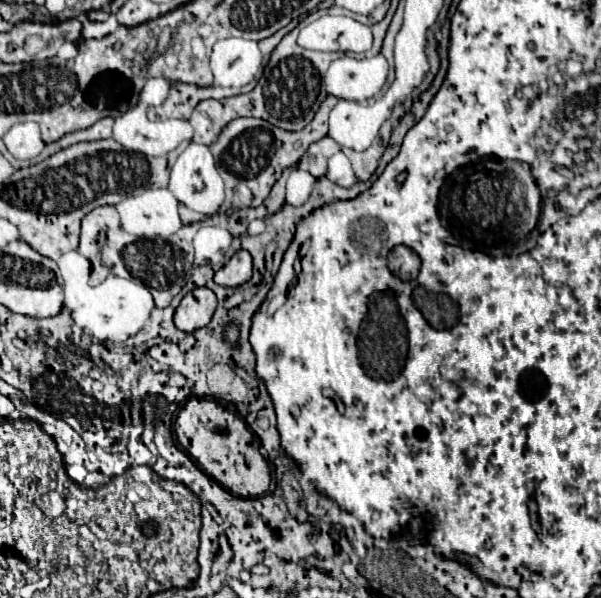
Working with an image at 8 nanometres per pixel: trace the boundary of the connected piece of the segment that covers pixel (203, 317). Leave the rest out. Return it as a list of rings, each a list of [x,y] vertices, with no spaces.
[[[198,287],[180,301],[174,313],[174,325],[180,331],[192,333],[200,327],[206,327],[214,311],[216,311],[216,295],[206,287]]]

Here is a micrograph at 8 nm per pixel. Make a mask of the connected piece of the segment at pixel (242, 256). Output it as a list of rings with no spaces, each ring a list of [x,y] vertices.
[[[238,251],[232,259],[214,275],[214,281],[222,287],[244,285],[252,277],[252,257],[248,251]]]

